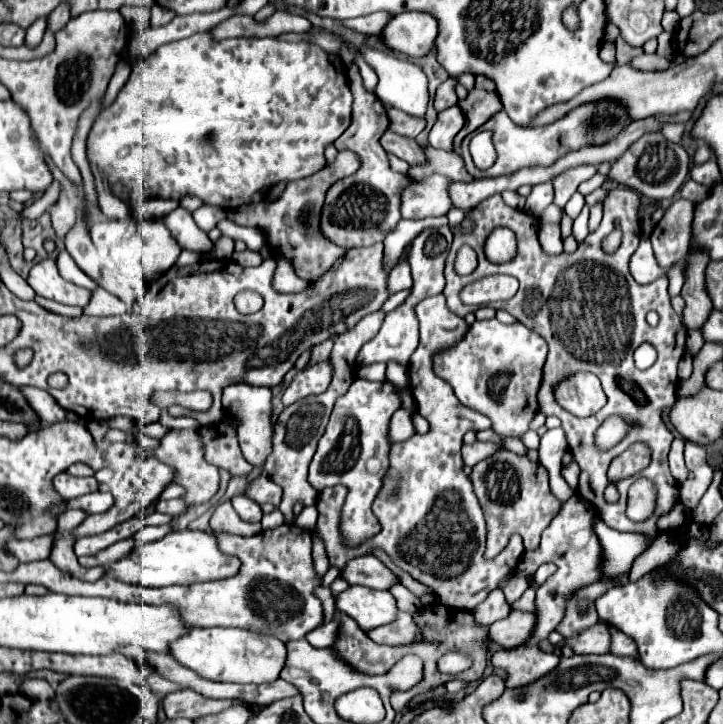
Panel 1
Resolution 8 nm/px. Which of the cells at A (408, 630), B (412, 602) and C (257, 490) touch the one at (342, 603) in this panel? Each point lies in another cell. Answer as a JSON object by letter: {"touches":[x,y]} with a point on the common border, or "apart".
{"A":{"touches":[385,623]},"B":{"touches":[393,598]},"C":"apart"}

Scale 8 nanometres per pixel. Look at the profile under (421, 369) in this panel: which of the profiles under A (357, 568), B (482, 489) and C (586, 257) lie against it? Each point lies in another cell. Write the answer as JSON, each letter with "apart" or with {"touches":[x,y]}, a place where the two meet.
{"A":{"touches":[354,558]},"B":{"touches":[481,510]},"C":{"touches":[450,308]}}

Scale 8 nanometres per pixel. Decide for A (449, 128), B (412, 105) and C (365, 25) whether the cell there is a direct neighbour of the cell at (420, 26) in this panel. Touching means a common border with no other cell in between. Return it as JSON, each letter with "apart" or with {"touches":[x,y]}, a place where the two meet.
{"A":"apart","B":{"touches":[396,52]},"C":{"touches":[386,24]}}

